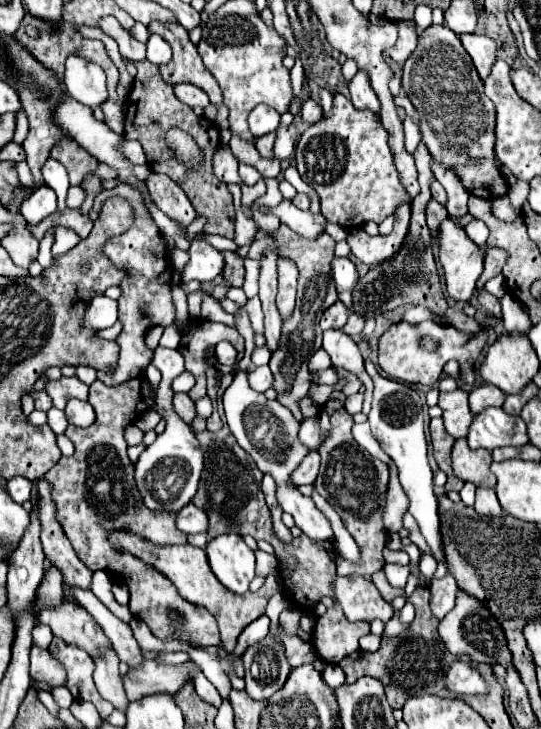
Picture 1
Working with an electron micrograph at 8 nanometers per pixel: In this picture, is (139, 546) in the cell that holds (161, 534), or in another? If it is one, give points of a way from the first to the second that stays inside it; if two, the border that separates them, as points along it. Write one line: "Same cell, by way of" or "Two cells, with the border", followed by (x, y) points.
Two cells, with the border (187, 544), (157, 545), (145, 539), (142, 535), (137, 535), (128, 529), (117, 530)

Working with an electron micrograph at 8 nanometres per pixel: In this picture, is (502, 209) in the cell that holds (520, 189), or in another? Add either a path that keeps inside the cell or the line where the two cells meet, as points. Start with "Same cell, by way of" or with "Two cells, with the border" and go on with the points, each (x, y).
Two cells, with the border (508, 194), (512, 206), (517, 211), (520, 212)

